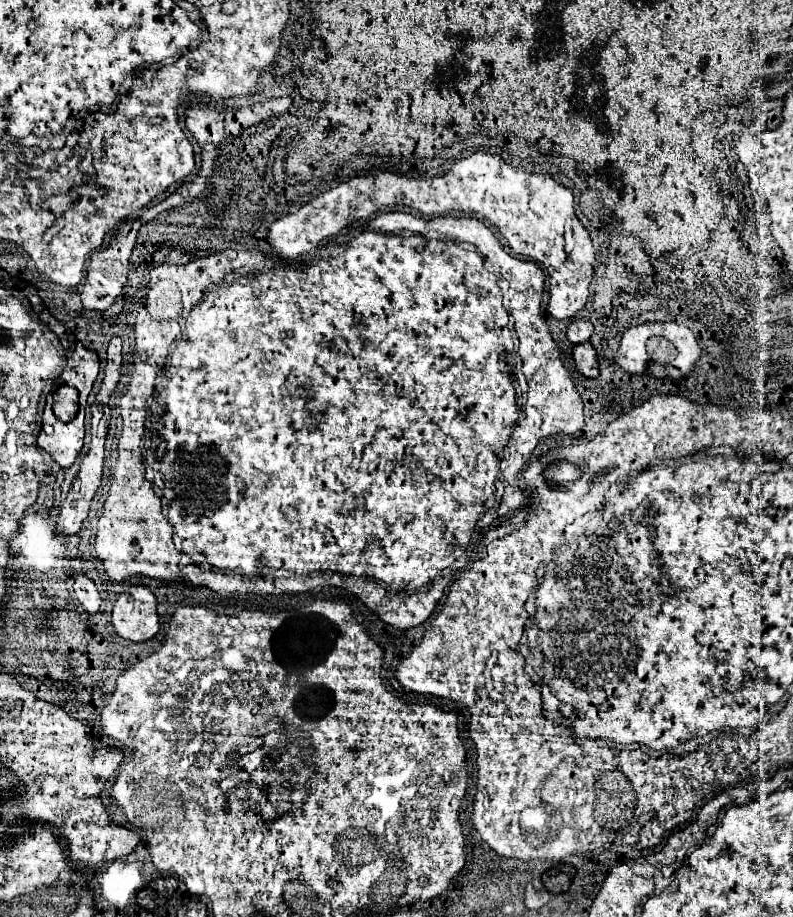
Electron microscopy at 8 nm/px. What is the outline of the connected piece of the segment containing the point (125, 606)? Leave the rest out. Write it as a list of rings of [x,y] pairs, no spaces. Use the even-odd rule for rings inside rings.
[[[131,586],[129,592],[119,594],[111,622],[121,638],[143,642],[160,630],[160,619],[155,610],[155,596],[147,586]]]

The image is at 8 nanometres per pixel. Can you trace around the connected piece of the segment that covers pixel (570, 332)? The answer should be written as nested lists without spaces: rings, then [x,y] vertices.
[[[575,320],[575,322],[571,322],[569,328],[567,328],[567,338],[569,338],[569,342],[573,342],[573,344],[589,342],[591,334],[593,334],[593,324],[587,322],[587,320]]]

